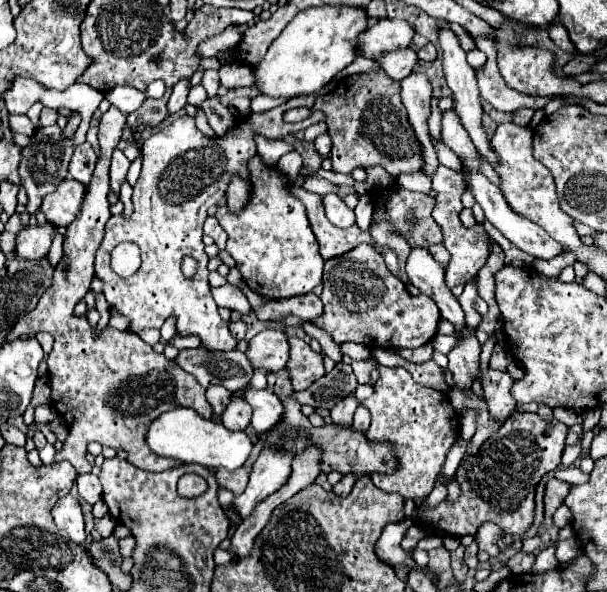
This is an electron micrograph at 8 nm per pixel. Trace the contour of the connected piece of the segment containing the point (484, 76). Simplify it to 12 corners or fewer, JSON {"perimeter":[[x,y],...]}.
{"perimeter":[[474,38],[488,56],[476,72],[480,96],[492,108],[538,110],[550,98],[526,96],[506,86],[492,40]]}

